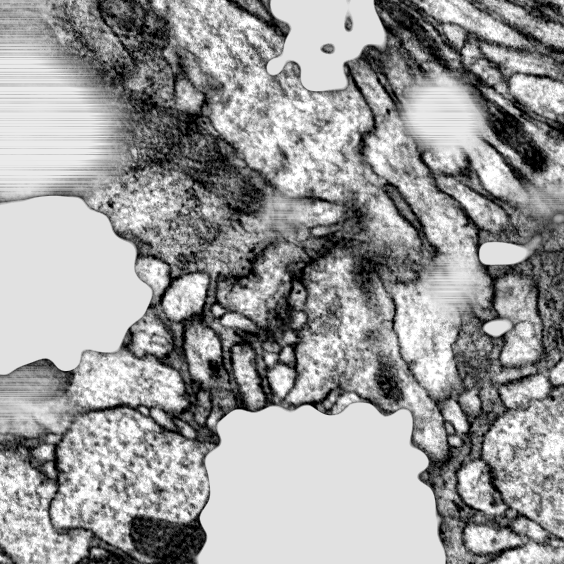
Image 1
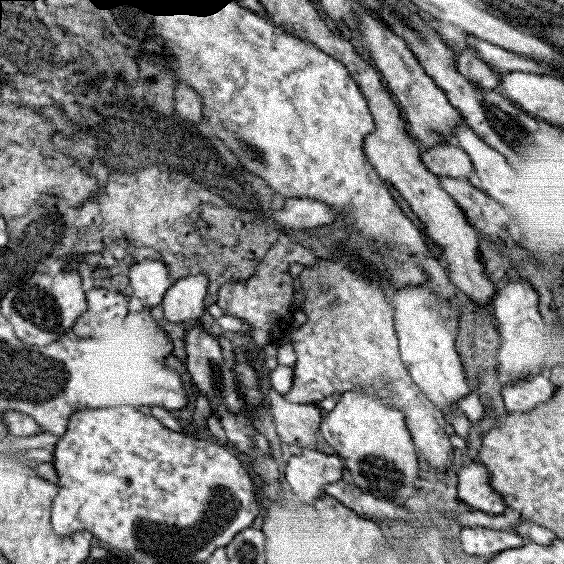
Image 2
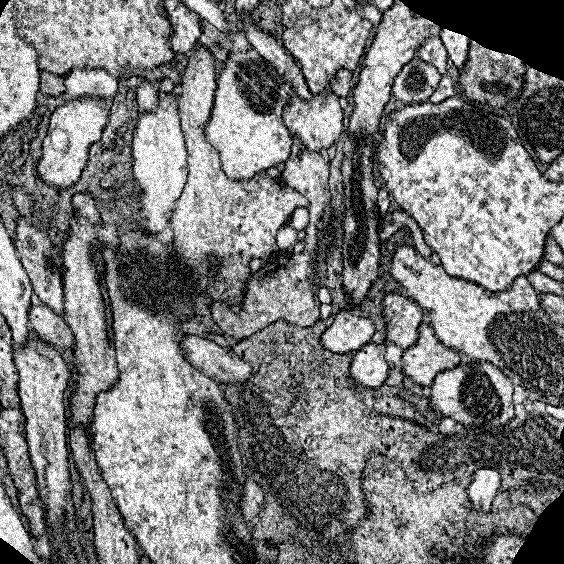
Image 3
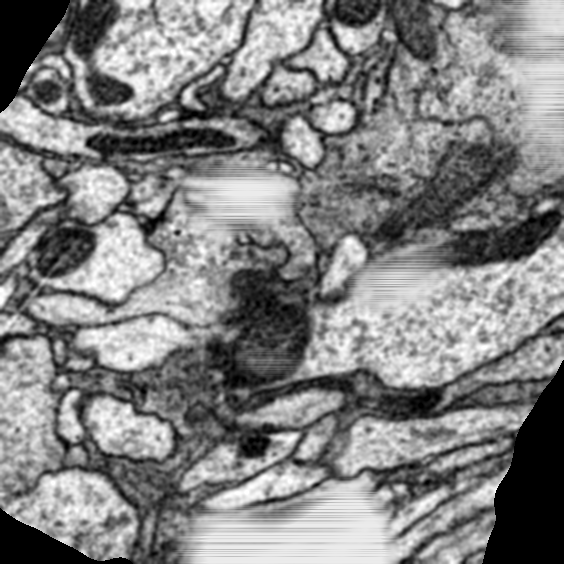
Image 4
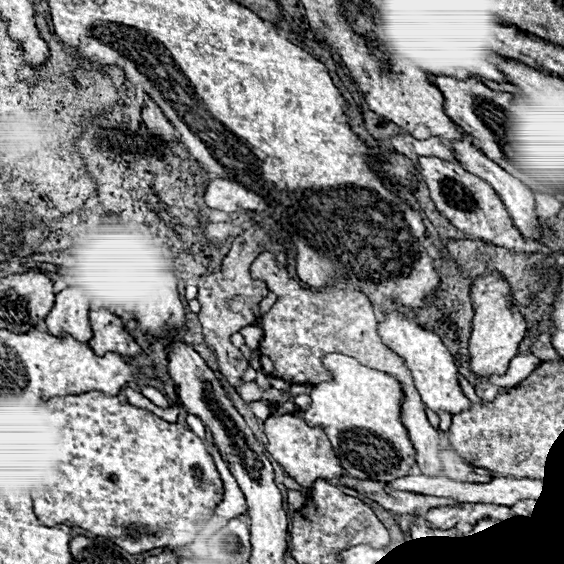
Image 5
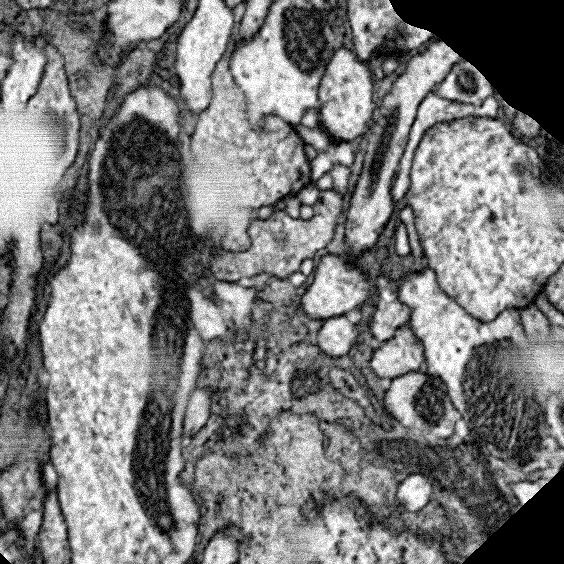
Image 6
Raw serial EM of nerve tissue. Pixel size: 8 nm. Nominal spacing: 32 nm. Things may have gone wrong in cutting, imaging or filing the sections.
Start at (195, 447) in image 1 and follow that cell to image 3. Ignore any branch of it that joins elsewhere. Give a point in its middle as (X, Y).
(463, 173)

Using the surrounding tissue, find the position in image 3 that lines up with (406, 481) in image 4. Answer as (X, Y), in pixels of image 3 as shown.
(2, 410)

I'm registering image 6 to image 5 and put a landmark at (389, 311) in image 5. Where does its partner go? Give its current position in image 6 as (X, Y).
(186, 116)

